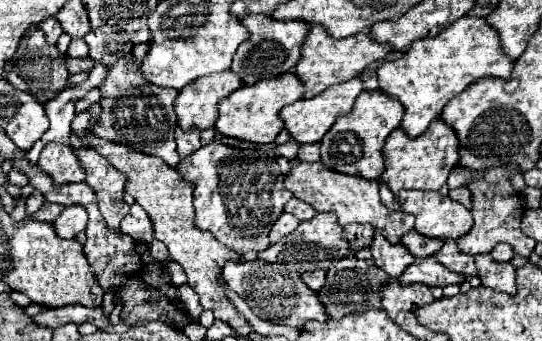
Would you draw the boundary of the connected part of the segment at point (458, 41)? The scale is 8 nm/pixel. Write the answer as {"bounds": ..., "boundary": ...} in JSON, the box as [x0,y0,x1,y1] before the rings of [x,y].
{"bounds":[377,16,519,138],"boundary":[[[463,16],[443,28],[437,36],[413,42],[399,60],[381,64],[377,68],[377,78],[379,90],[403,104],[405,114],[401,120],[401,128],[405,130],[405,134],[409,134],[409,138],[417,138],[441,114],[443,106],[451,98],[485,76],[503,79],[504,90],[507,93],[514,92],[519,82],[511,78],[513,64],[515,62],[501,50],[499,34],[491,30],[483,18]]]}

